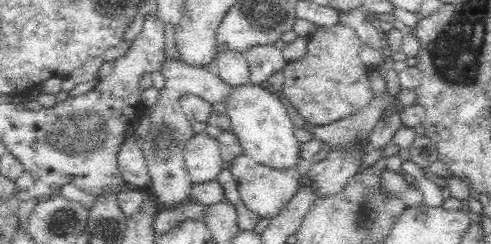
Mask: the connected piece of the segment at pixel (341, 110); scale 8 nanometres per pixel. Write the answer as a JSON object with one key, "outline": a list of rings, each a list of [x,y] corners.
{"outline":[[[341,23],[329,28],[317,27],[308,40],[305,56],[289,62],[283,69],[283,95],[304,121],[310,125],[327,125],[369,104],[374,95],[370,89],[371,71],[359,57],[363,44],[355,31]]]}

